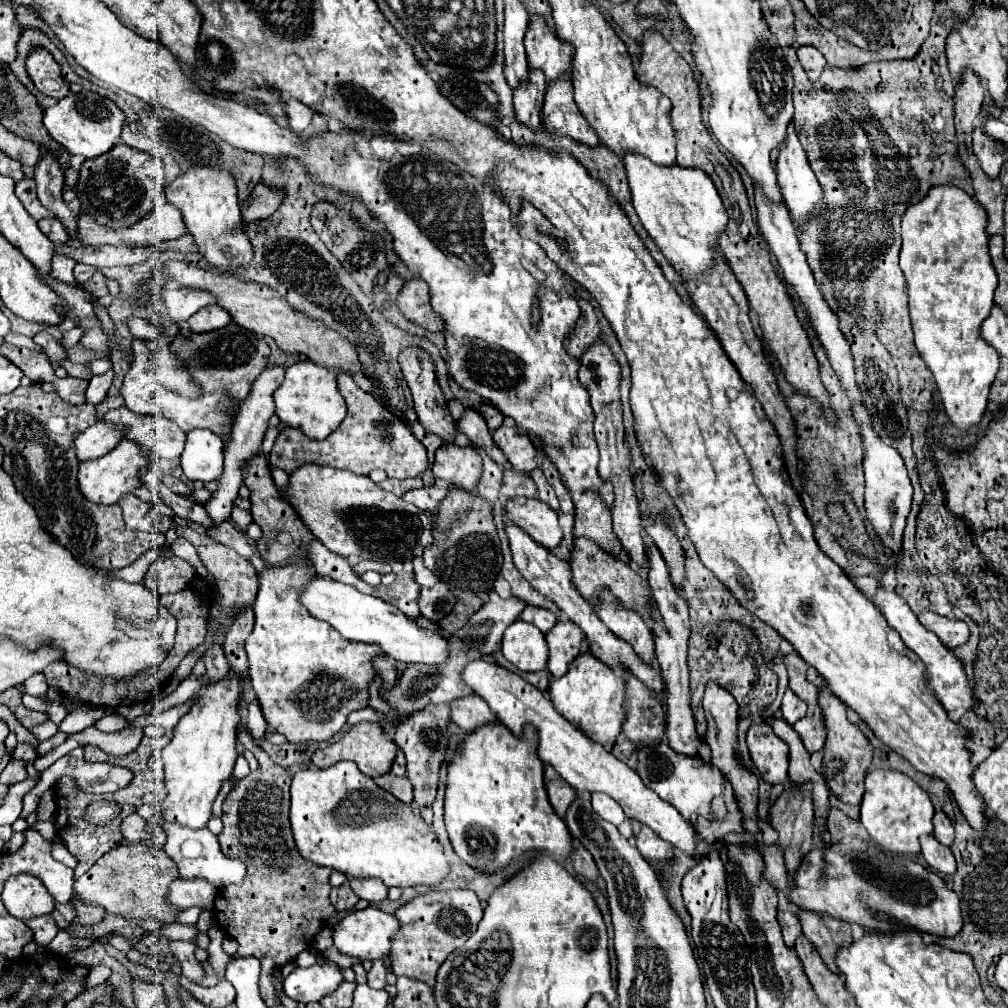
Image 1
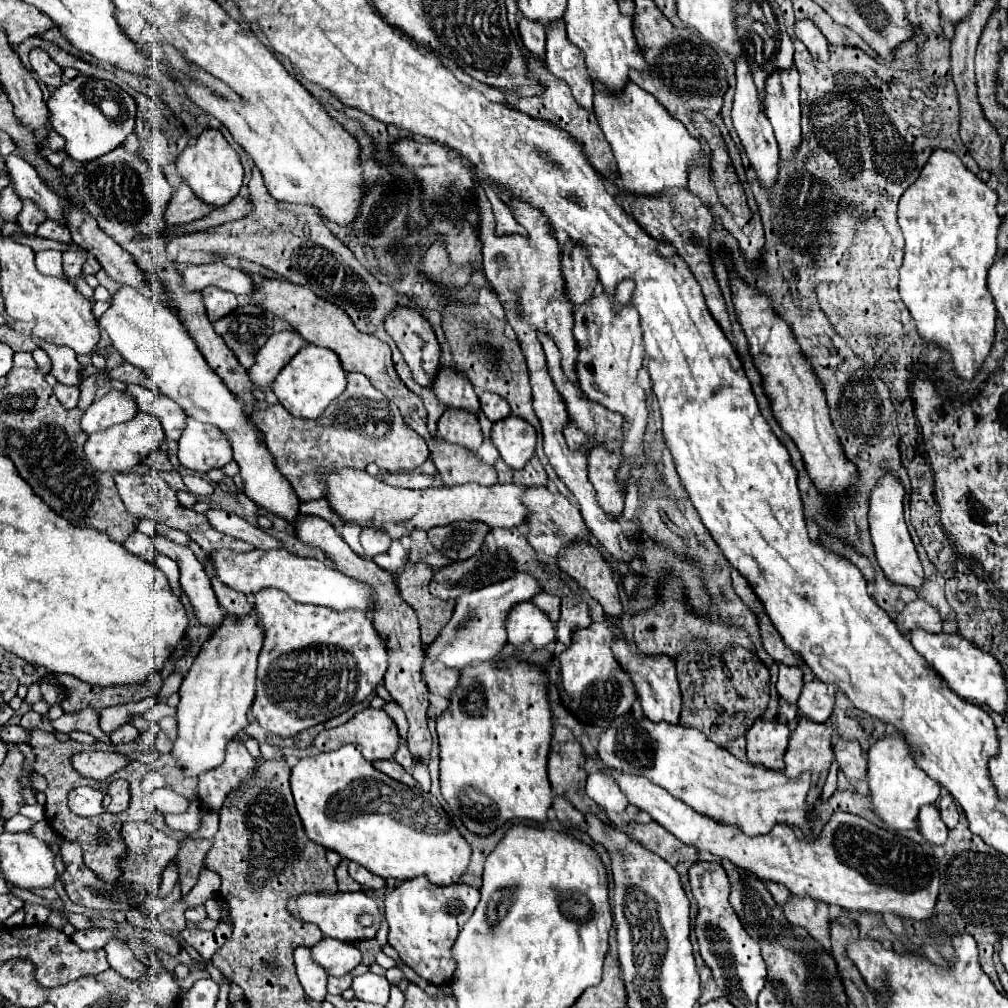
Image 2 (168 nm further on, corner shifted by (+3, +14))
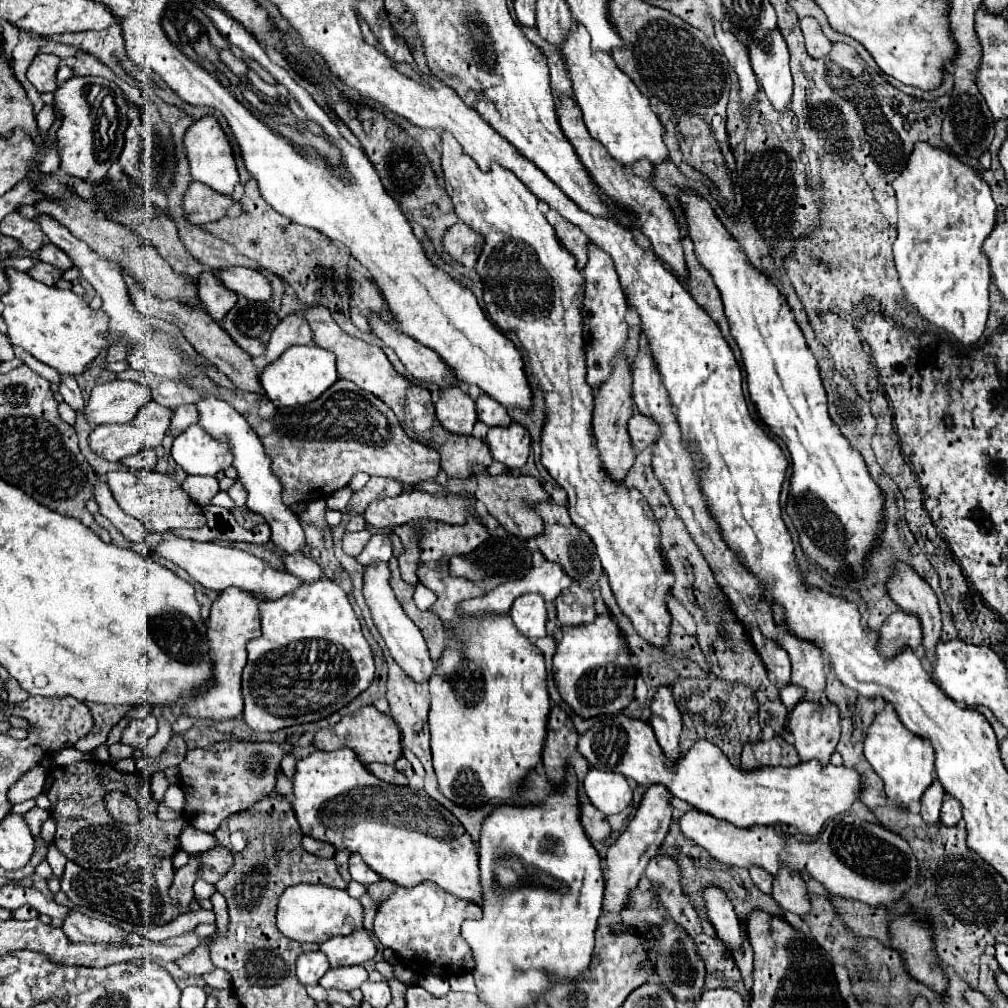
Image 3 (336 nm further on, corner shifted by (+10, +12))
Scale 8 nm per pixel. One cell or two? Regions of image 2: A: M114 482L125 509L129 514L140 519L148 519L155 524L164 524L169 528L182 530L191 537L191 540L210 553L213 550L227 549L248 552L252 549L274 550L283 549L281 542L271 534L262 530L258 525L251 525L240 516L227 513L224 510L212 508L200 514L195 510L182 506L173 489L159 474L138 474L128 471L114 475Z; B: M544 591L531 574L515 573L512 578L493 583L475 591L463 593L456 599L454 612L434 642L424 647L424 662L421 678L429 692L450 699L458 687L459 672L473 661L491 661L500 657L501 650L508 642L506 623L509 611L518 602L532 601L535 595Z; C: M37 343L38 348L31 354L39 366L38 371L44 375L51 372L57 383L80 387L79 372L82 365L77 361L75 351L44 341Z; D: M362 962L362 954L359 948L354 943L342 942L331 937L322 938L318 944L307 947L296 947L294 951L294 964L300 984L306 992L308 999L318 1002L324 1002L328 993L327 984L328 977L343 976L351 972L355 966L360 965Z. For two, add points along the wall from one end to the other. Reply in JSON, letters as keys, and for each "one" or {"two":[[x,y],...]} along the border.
{"A":{"two":[[206,513],[207,520],[216,529],[235,538],[247,541],[254,548]]},"B":{"two":[[425,656],[438,659],[449,668],[456,668],[459,671]]},"C":{"two":[[38,347],[48,355],[51,364],[50,371]]},"D":{"two":[[310,949],[311,957],[329,974]]}}

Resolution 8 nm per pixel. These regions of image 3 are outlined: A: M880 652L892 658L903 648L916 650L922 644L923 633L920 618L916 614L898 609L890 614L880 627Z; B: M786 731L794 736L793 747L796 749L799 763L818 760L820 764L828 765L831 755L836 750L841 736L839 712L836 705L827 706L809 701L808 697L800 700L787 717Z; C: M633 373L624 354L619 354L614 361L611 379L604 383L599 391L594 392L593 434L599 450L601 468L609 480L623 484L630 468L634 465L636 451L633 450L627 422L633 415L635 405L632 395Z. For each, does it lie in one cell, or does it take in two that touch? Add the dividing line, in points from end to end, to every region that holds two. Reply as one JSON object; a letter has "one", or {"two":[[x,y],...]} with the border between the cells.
{"A":"one","B":"one","C":"one"}

